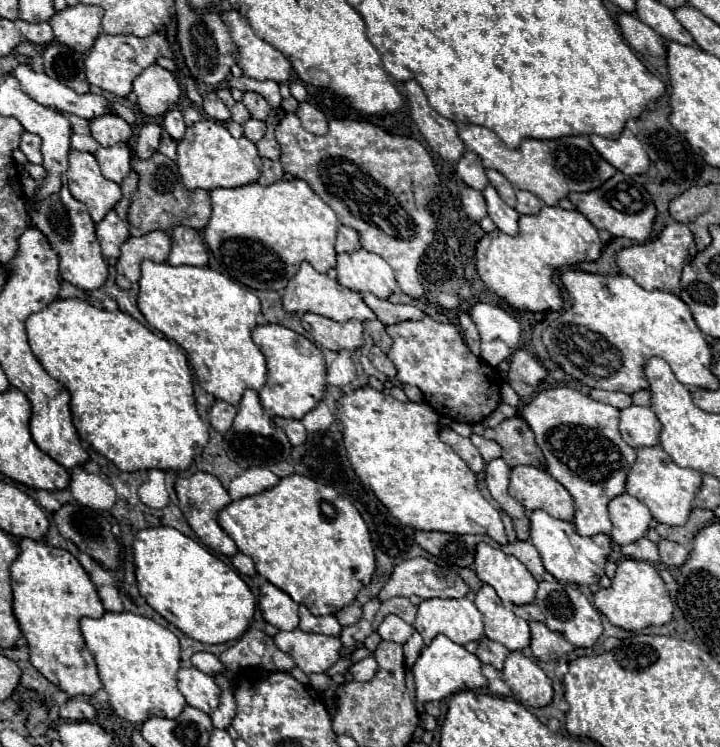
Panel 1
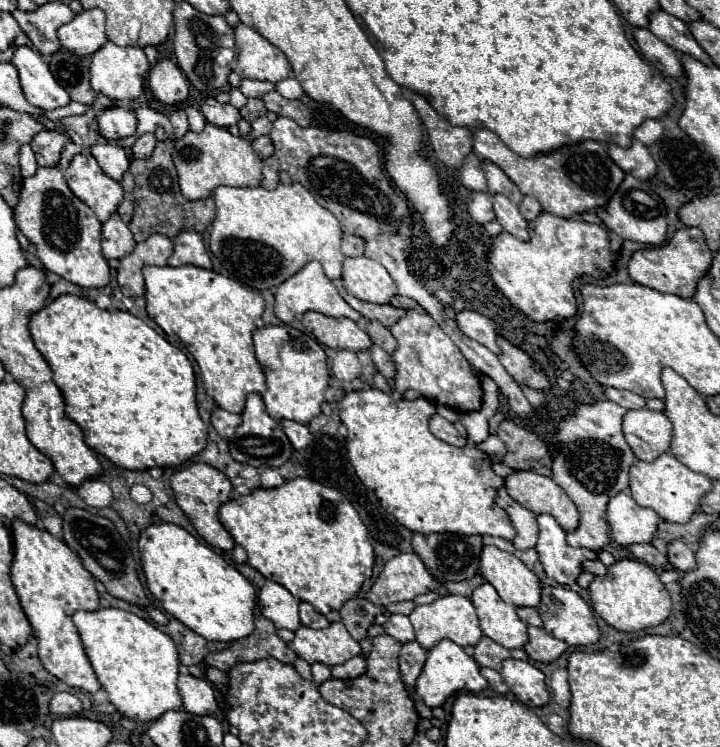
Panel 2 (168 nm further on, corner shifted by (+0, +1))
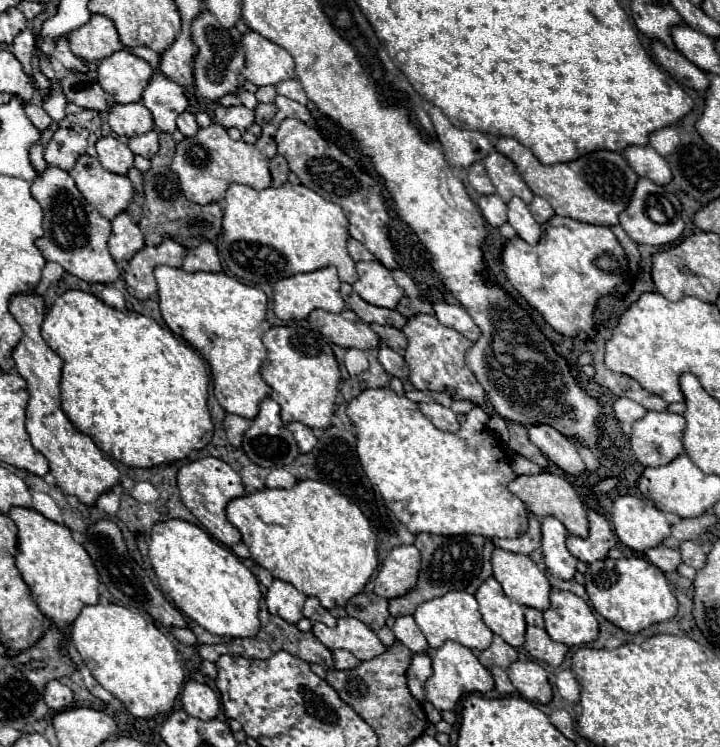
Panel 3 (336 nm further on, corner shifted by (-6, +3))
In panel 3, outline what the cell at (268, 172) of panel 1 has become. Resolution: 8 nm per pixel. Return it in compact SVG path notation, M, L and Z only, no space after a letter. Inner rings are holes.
M284 156L270 158L270 174L272 174L272 186L282 186L288 176L288 162Z

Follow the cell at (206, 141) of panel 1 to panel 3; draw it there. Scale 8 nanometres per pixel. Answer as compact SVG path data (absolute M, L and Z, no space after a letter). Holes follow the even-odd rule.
M210 124L208 128L200 128L194 136L184 138L174 154L172 170L178 174L184 196L196 204L210 204L224 198L226 188L232 182L252 186L256 190L270 186L270 170L268 158L254 146L242 140L232 140L224 126Z

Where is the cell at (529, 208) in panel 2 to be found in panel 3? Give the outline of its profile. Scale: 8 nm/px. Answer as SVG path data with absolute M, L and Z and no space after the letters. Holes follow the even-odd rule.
M534 196L534 200L530 202L530 212L538 224L546 224L554 216L554 210L550 208L550 204L540 196Z

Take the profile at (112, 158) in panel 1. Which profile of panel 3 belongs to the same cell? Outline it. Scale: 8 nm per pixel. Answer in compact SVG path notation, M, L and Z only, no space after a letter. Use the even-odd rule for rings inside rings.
M112 136L100 138L96 142L96 152L98 152L100 164L106 170L114 172L114 174L126 176L128 170L134 166L134 154L132 154L132 150L128 148L126 142L122 142L118 138L112 138Z

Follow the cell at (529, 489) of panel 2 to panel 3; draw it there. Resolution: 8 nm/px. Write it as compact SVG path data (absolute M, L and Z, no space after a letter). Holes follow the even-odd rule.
M540 472L540 474L534 474L534 476L518 476L516 480L512 480L508 484L510 492L514 496L518 496L530 512L534 512L538 518L544 518L544 516L556 516L564 526L566 530L572 534L572 536L580 536L580 538L586 538L588 534L588 520L586 520L586 508L584 508L584 502L582 498L578 496L578 492L572 488L572 484L564 478L564 476L556 476L556 474L550 474L550 472Z

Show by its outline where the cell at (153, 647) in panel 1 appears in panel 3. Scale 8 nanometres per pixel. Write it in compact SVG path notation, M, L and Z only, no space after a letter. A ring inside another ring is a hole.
M96 604L96 606L84 606L76 622L72 624L70 634L72 644L76 646L78 654L82 656L84 664L90 668L94 678L112 692L126 710L136 718L152 718L158 714L166 714L176 704L176 698L180 696L182 684L184 684L184 668L178 660L178 652L174 644L152 624L146 622L142 614L132 612L118 604Z

